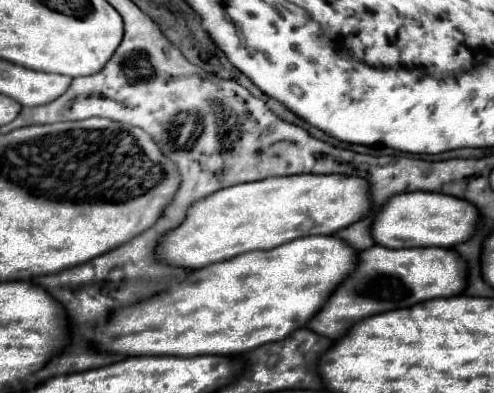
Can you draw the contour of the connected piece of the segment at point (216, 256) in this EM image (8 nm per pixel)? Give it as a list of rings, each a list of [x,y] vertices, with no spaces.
[[[341,174],[277,176],[221,188],[189,206],[187,218],[159,238],[155,258],[169,266],[199,270],[207,264],[251,250],[269,250],[295,238],[313,234],[329,236],[369,212],[367,194],[363,178]]]

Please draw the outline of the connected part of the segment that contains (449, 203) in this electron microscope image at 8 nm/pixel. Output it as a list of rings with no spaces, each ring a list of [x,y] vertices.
[[[403,192],[383,204],[371,224],[375,244],[387,248],[417,248],[417,246],[443,246],[453,248],[469,240],[477,228],[477,210],[469,202],[451,198],[439,192]]]

